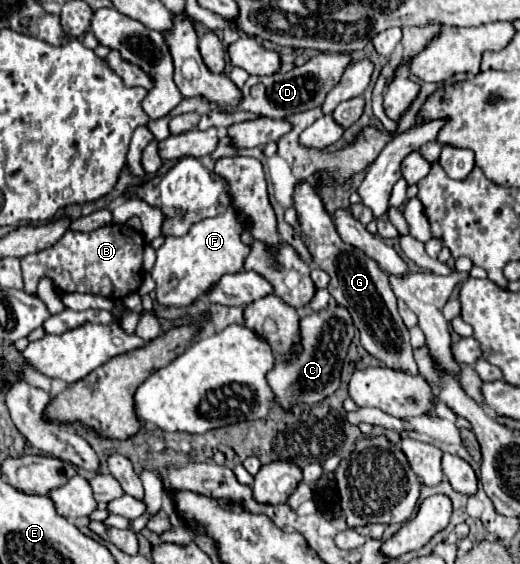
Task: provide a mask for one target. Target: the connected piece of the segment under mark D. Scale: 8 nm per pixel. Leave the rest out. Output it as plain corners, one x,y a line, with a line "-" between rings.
318,54
290,72
276,72
272,76
250,76
242,86
244,100
240,102
238,108
268,118
286,118
290,114
318,108
322,106
326,94
338,84
348,62
350,62
348,54

